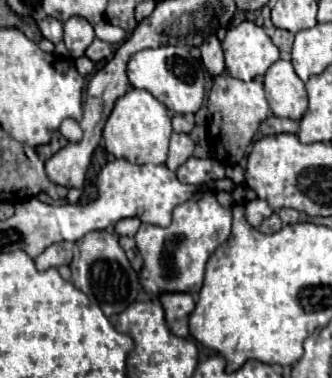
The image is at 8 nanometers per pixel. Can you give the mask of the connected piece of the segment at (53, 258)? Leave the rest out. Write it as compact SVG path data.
M62 241L62 243L52 243L50 247L46 247L36 259L36 267L40 271L46 271L50 267L60 267L60 265L68 265L72 261L72 249L74 249L74 243L68 243L68 241Z

